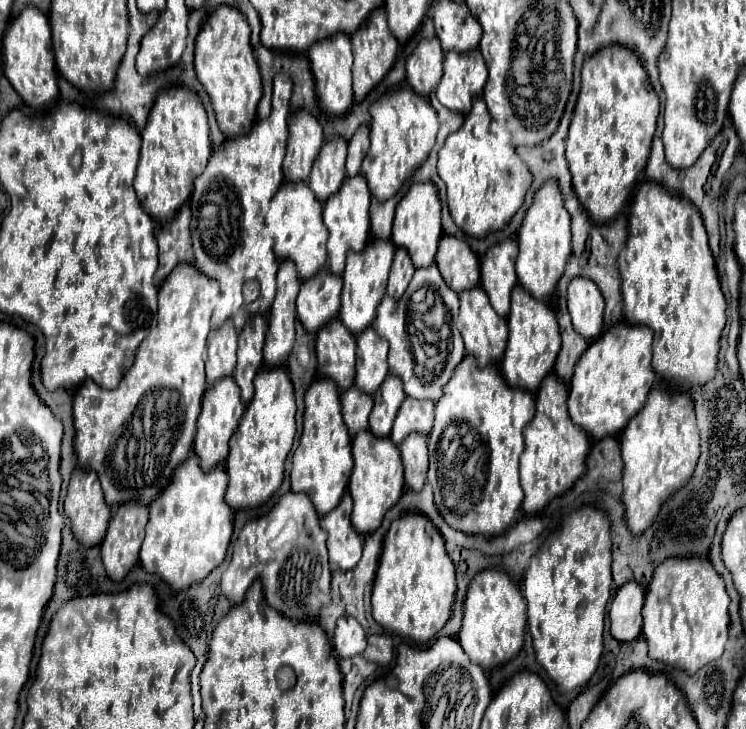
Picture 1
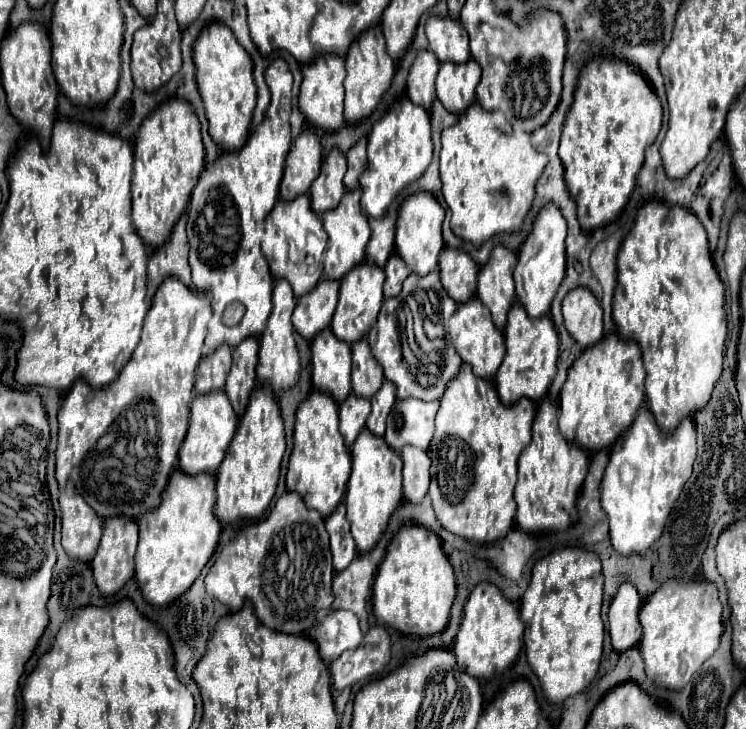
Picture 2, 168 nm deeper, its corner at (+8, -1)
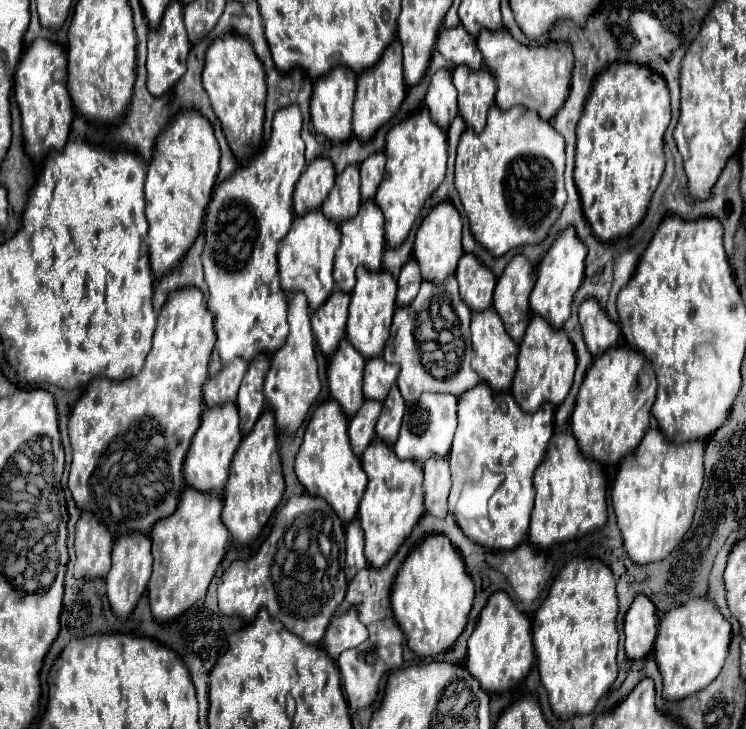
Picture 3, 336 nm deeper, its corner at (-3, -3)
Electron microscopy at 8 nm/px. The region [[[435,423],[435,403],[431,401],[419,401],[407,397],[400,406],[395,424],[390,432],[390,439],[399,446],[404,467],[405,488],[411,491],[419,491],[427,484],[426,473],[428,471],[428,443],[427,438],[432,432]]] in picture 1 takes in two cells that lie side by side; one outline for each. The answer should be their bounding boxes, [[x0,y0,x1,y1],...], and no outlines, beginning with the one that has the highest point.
[[390,397,435,446],[399,433,428,491]]

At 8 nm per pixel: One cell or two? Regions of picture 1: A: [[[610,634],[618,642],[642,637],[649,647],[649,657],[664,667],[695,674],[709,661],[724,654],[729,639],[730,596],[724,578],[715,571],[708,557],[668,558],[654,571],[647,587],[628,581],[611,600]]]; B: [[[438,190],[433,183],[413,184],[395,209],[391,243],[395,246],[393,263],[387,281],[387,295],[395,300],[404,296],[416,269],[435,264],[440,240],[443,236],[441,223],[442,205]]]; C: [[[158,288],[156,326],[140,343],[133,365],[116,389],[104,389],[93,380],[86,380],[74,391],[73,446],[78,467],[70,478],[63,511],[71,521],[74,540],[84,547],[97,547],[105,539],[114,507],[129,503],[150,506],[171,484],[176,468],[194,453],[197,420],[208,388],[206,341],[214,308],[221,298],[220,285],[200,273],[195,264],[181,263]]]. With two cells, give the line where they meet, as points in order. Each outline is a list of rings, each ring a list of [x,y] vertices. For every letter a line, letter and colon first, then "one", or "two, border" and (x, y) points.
A: two, border (646, 587), (640, 612), (642, 618), (641, 636)
B: two, border (395, 248), (398, 246), (403, 247), (407, 251), (411, 263), (416, 268)
C: two, border (78, 467), (93, 471), (96, 474), (104, 501), (112, 509)

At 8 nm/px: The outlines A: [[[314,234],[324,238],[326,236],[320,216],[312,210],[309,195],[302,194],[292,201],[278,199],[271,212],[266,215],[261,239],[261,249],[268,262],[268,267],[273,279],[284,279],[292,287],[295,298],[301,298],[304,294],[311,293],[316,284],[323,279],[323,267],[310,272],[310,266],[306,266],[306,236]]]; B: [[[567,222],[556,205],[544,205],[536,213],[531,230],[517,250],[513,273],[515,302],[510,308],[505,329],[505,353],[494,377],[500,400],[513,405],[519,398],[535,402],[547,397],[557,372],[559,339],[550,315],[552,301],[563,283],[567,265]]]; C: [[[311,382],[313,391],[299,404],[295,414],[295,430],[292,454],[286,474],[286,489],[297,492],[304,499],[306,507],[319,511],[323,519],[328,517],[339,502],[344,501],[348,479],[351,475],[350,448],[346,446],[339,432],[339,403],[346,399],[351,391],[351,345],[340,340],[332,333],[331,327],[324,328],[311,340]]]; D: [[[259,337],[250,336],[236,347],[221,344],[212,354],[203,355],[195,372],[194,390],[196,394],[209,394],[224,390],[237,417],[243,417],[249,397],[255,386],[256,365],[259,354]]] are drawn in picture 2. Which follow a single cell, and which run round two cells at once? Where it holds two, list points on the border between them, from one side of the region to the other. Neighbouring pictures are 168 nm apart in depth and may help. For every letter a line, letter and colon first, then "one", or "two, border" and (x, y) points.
A: one
B: two, border (516, 299), (532, 317), (549, 314)
C: two, border (313, 389), (320, 389), (328, 393), (338, 403)
D: two, border (233, 347), (230, 357), (230, 369), (223, 389)

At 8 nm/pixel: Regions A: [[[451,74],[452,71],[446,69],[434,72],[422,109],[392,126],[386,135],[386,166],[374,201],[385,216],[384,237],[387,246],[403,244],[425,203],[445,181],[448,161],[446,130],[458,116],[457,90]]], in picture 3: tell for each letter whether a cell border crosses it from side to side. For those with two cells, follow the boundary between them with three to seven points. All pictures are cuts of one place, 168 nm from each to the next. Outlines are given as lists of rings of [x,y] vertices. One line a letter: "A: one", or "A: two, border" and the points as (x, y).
A: two, border (423, 106), (430, 117), (445, 131)

